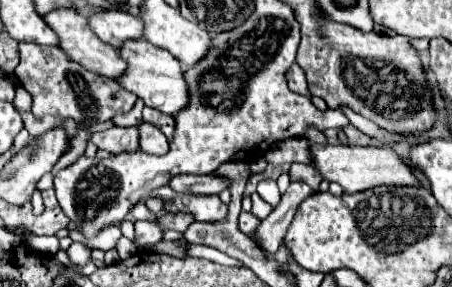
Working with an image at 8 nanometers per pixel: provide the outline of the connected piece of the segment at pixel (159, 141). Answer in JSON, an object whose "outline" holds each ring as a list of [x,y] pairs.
{"outline":[[[139,124],[139,146],[147,154],[167,154],[169,152],[169,142],[165,134],[153,126],[153,124]]]}

